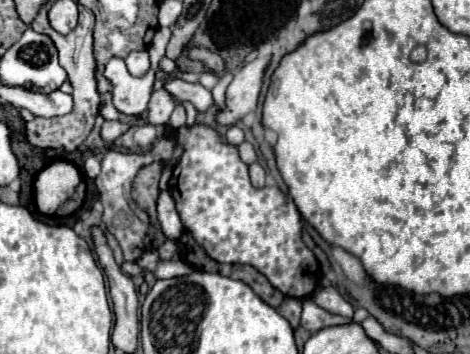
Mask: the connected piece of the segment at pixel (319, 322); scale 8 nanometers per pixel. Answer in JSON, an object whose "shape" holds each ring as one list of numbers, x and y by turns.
{"shape":[[304,302,304,312,302,312,302,326,310,332,318,332,326,326,336,326,336,324,350,324,352,318,336,316,324,308,320,308,316,302]]}

